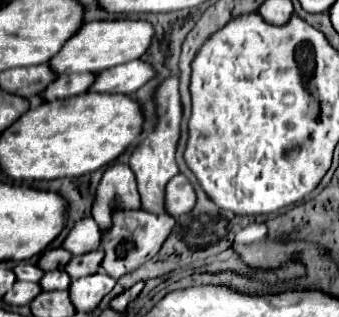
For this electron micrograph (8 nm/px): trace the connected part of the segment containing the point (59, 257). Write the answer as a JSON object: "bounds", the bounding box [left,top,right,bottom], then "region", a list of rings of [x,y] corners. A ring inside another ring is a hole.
{"bounds":[37,248,71,272],"region":[[[49,248],[41,254],[37,266],[43,270],[43,272],[49,272],[49,270],[61,270],[65,268],[65,264],[69,262],[71,254],[63,248]]]}

